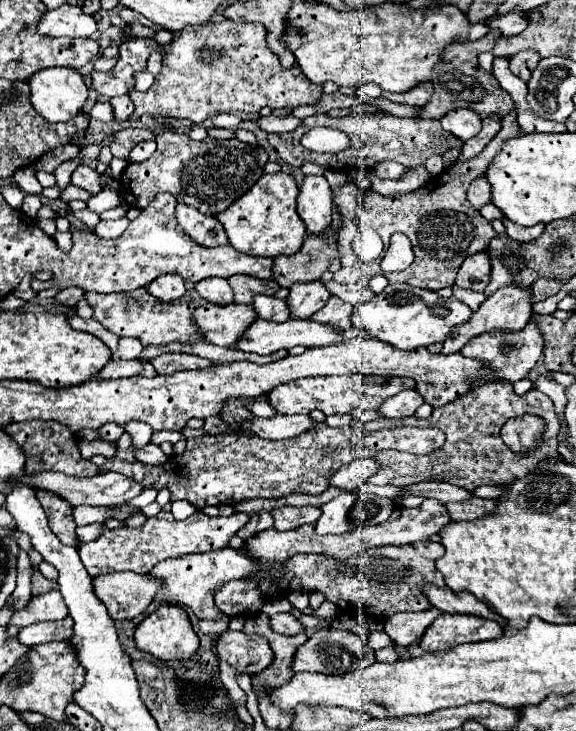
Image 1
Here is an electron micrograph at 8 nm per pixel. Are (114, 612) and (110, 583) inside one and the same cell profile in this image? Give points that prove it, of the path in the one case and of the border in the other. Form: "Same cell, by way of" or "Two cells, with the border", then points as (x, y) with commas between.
Same cell, by way of (107, 598)

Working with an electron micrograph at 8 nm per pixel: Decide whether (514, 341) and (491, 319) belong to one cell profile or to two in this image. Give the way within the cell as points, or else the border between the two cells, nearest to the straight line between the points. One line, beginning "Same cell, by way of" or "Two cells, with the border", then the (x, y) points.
Two cells, with the border (460, 352), (467, 342), (472, 341), (478, 335), (524, 330), (527, 322), (534, 317)

